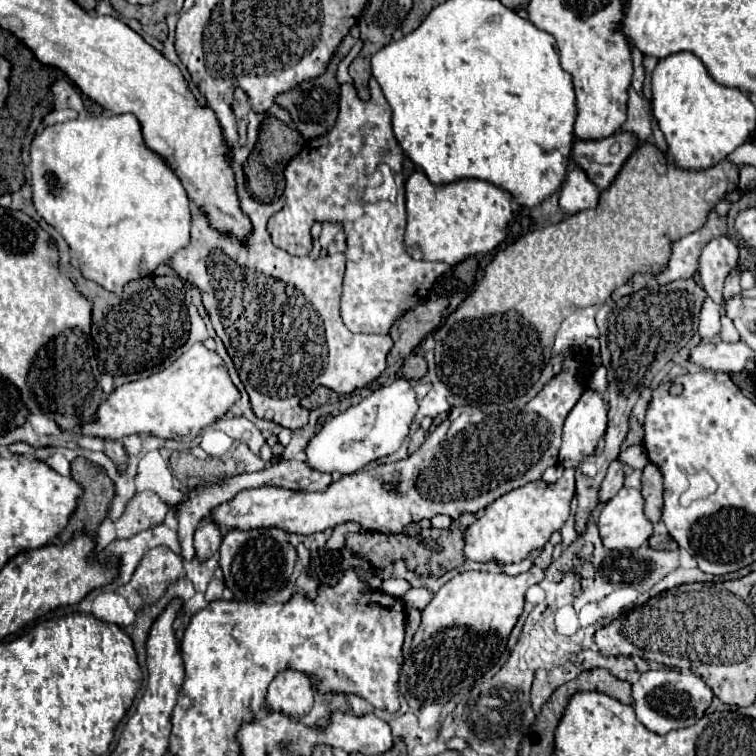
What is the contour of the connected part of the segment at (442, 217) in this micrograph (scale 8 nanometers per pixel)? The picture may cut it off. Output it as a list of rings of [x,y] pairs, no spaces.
[[[415,171],[405,183],[405,199],[405,249],[413,259],[443,261],[449,265],[457,265],[465,257],[489,253],[505,241],[513,221],[513,195],[481,179],[459,179],[435,187],[425,173]]]

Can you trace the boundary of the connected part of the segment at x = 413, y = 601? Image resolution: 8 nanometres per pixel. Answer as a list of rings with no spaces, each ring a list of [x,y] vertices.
[[[409,589],[403,597],[405,601],[405,609],[425,609],[427,603],[433,599],[433,595],[427,589]]]

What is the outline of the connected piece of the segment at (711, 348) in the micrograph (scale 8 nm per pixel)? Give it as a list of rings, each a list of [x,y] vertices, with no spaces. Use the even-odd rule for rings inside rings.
[[[701,341],[693,351],[689,361],[701,365],[709,371],[723,371],[723,373],[741,373],[749,361],[753,361],[755,351],[745,345],[745,341],[737,343],[711,343]]]

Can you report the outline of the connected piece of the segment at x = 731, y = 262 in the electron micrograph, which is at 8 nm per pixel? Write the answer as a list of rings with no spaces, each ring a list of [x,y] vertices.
[[[715,237],[705,245],[699,261],[699,277],[705,285],[709,297],[721,305],[723,303],[723,281],[739,259],[739,249],[729,237]]]

